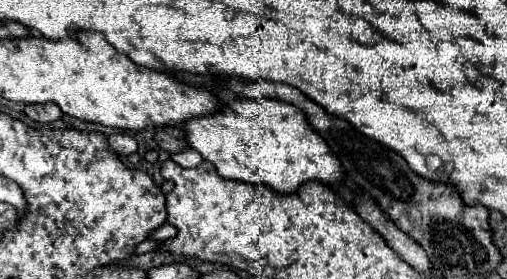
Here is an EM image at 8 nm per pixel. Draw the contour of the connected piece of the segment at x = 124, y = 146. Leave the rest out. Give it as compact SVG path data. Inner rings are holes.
M116 133L109 136L108 143L119 155L128 156L138 150L138 144L135 139L123 133Z

